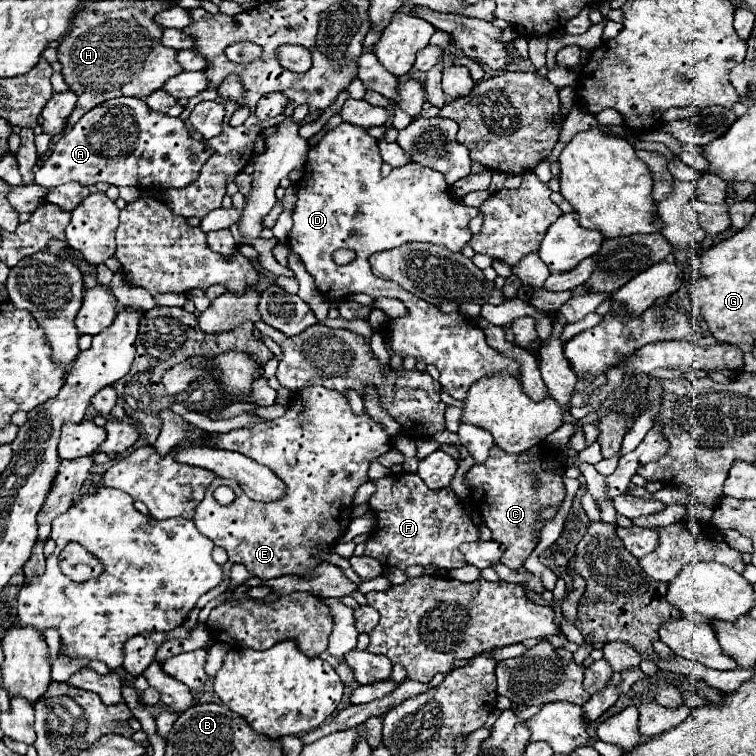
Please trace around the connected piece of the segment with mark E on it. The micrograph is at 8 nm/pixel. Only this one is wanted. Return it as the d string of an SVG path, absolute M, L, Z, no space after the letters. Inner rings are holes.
M312 384L294 392L284 416L220 434L214 448L250 454L252 460L274 470L286 484L280 500L260 504L246 498L236 481L216 478L192 518L198 532L228 552L230 562L244 564L256 578L268 580L286 574L308 576L322 562L314 558L314 552L334 546L348 530L354 500L350 494L355 494L358 486L366 482L370 462L388 452L392 442L384 428L372 422L366 412L354 416L340 392ZM222 484L229 486L236 496L228 506L212 500L212 492Z

